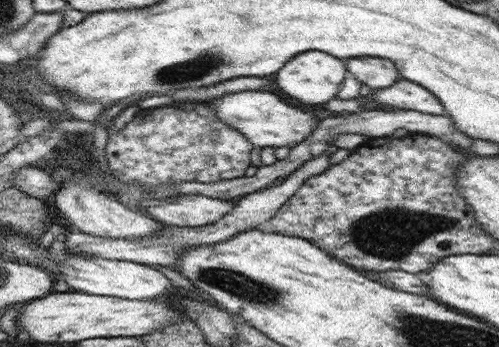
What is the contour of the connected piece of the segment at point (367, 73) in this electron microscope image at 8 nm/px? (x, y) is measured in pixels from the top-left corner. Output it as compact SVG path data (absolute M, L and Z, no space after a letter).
M352 57L346 58L345 64L347 71L372 89L388 88L400 79L396 66L387 58Z

